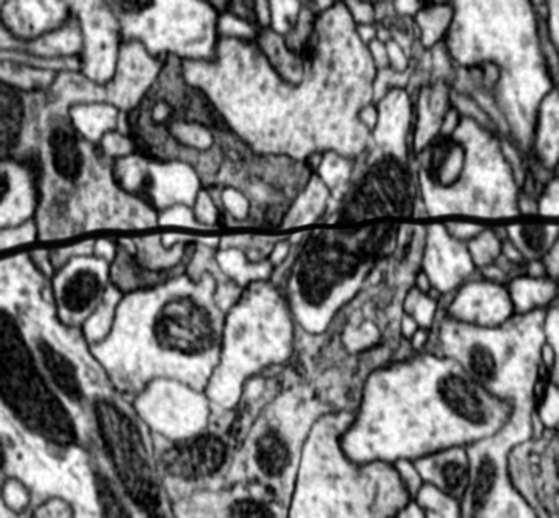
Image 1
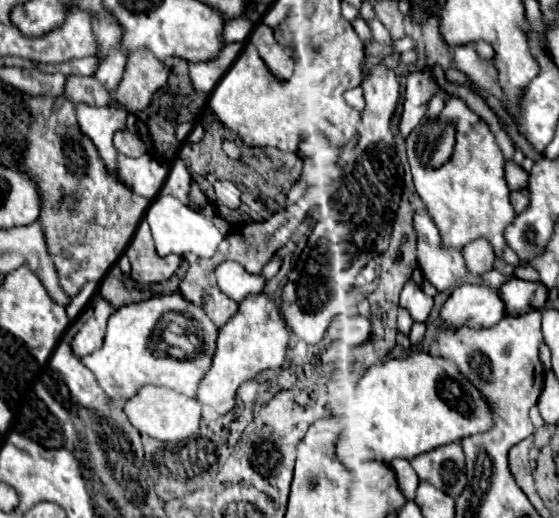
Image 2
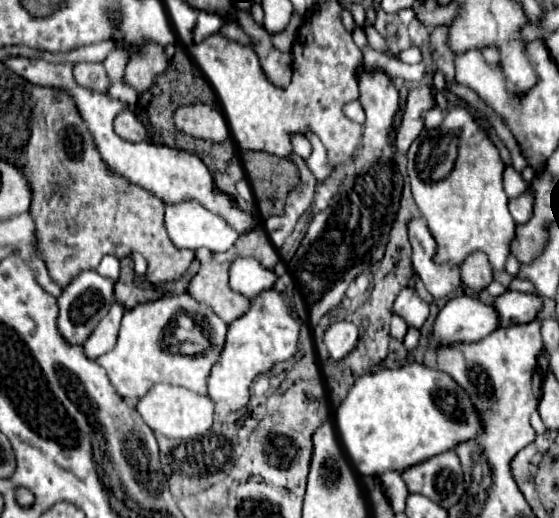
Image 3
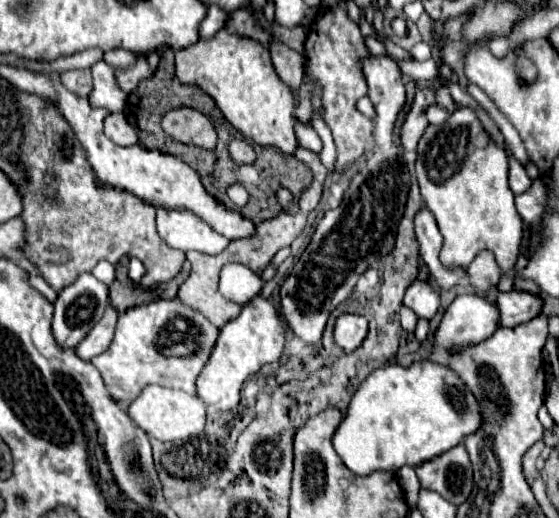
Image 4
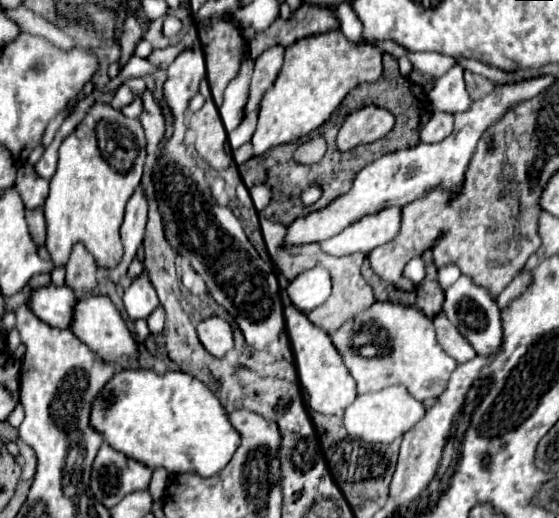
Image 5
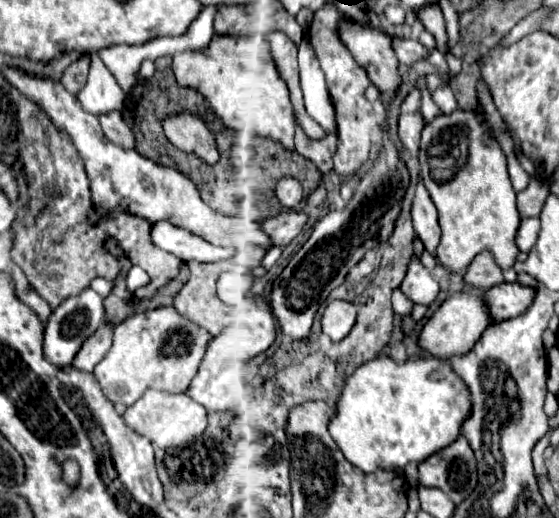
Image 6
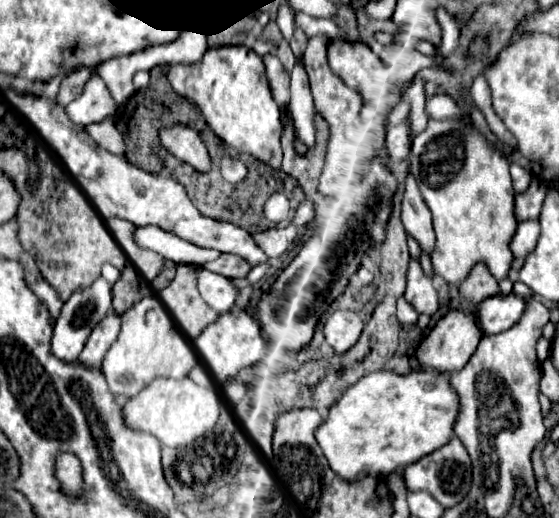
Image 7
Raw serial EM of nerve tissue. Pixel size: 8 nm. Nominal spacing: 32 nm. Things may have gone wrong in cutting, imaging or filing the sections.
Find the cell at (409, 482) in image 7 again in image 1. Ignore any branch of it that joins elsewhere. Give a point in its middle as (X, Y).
(447, 470)

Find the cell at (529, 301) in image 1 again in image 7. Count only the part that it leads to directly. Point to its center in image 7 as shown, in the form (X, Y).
(497, 315)

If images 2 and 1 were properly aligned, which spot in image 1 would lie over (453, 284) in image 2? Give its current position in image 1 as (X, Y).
(458, 282)

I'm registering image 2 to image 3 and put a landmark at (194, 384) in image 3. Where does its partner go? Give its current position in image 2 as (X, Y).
(181, 386)

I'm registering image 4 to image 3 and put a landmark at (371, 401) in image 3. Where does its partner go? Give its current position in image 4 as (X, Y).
(385, 396)

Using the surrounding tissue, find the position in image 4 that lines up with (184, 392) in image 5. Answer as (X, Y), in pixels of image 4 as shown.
(382, 386)

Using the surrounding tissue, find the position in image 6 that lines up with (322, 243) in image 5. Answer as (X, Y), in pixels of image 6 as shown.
(229, 249)

